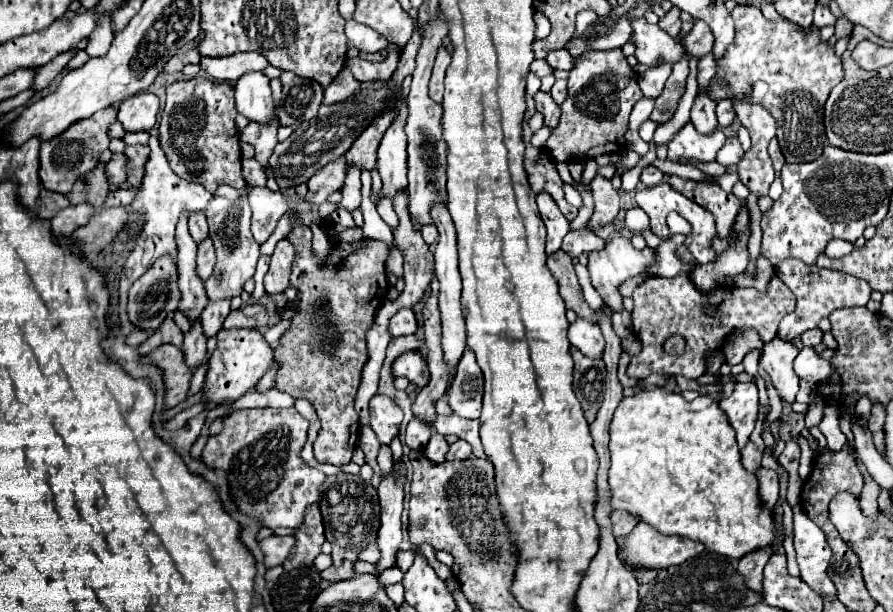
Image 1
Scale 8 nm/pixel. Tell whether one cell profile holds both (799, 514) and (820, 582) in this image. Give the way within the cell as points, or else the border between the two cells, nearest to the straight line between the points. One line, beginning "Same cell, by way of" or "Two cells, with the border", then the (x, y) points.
Same cell, by way of (814, 563)

